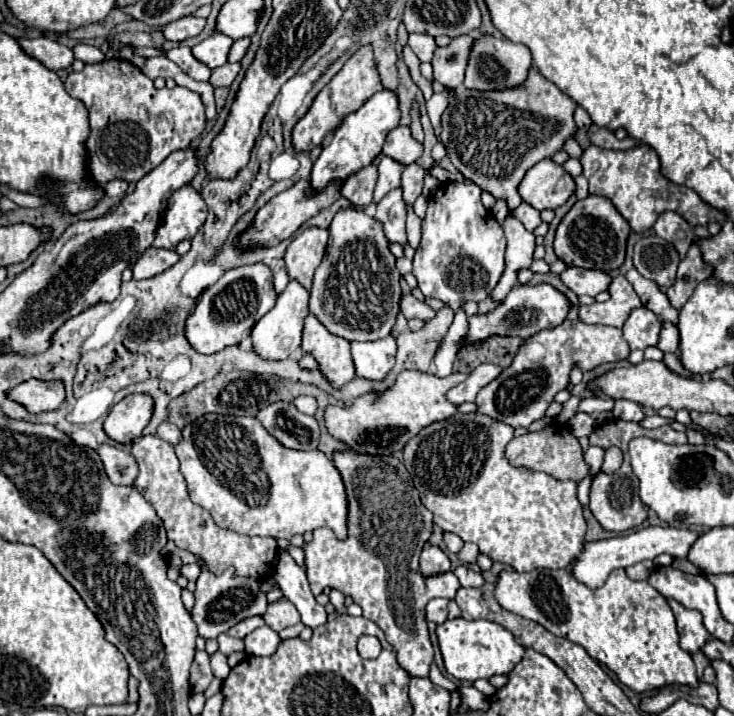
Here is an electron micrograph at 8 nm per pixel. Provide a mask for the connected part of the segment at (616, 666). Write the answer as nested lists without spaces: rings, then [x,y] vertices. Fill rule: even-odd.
[[[575,561],[557,571],[531,573],[503,569],[497,575],[495,599],[503,609],[581,645],[595,661],[615,671],[617,677],[637,693],[661,689],[667,683],[697,687],[695,663],[679,645],[673,611],[661,593],[647,581],[629,579],[625,569],[615,569],[603,587],[591,589],[573,577],[573,565]]]

